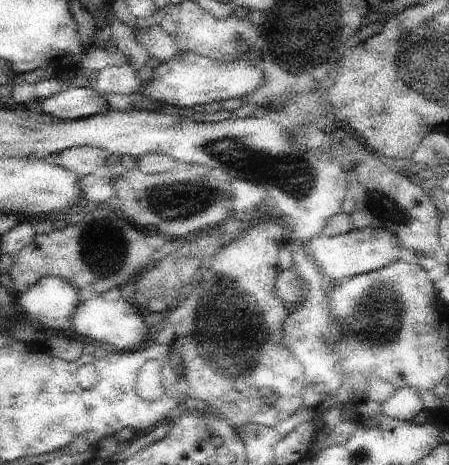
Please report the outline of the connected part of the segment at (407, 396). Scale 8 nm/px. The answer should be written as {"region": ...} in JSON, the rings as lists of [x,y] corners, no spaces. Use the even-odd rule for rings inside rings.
{"region":[[[400,387],[387,401],[381,404],[381,410],[387,417],[410,422],[425,406],[422,396],[412,387]]]}

